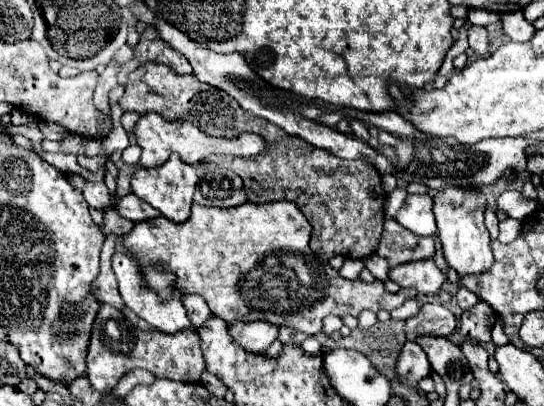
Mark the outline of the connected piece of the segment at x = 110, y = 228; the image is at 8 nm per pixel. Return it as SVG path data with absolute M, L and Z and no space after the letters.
M110 209L110 211L106 211L104 213L104 223L102 223L102 233L104 235L116 235L116 237L124 237L126 233L130 233L132 231L132 227L134 227L134 223L132 221L128 221L128 219L124 219L124 217L120 217L118 213L116 213L116 209Z

